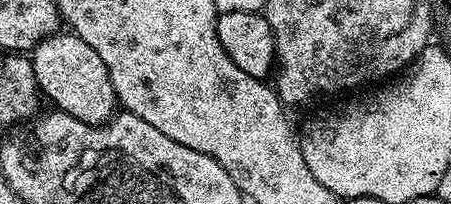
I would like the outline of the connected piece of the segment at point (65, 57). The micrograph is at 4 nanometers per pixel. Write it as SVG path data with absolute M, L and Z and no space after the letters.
M55 34L33 48L34 73L39 89L59 112L66 112L85 124L104 124L116 112L114 87L100 54L79 36Z

